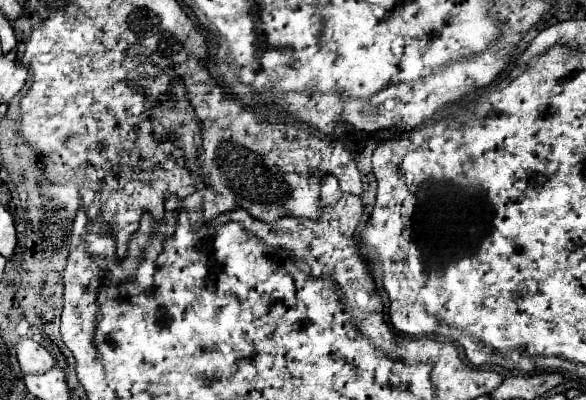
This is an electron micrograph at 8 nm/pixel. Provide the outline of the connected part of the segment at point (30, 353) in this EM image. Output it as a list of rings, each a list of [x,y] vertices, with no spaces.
[[[20,339],[16,353],[22,373],[46,373],[46,369],[52,369],[52,365],[56,365],[54,357],[32,339]]]

